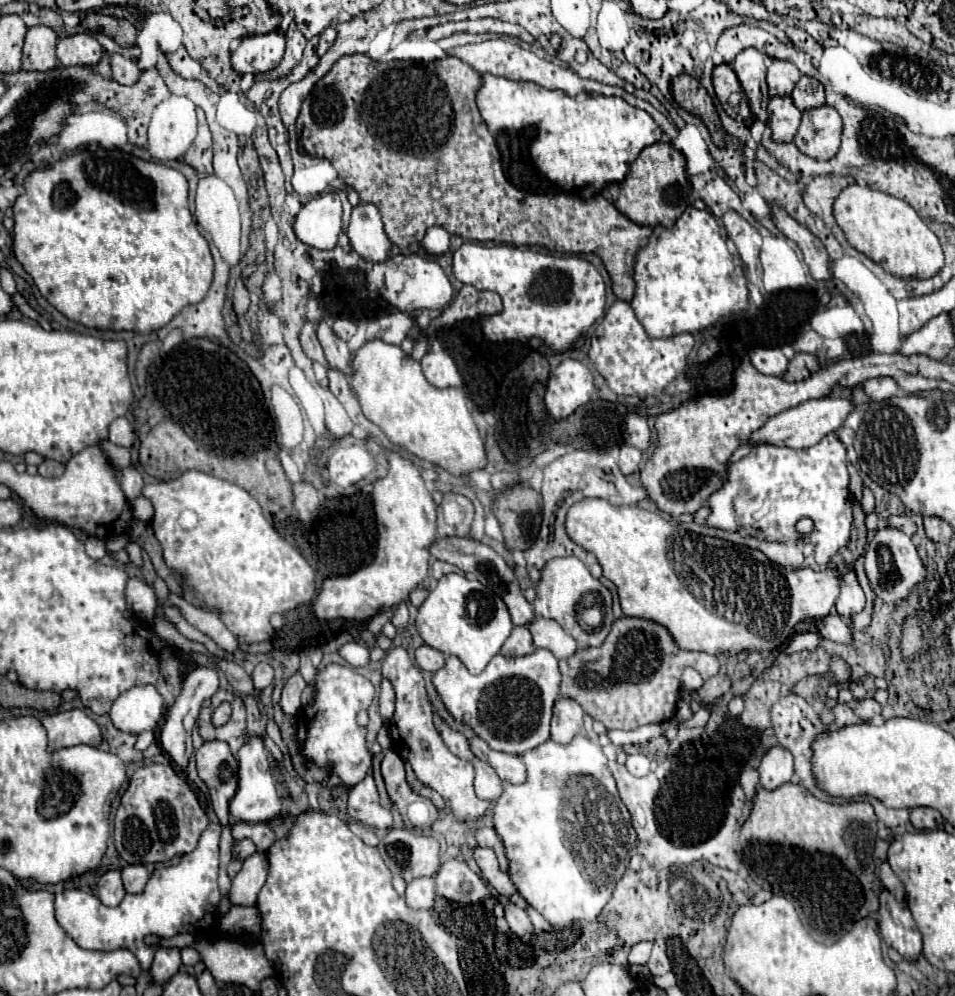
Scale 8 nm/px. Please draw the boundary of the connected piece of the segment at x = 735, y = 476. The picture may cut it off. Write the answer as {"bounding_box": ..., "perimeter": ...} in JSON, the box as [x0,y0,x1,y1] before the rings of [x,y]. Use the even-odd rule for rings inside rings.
{"bounding_box":[707,433,853,565],"perimeter":[[[835,433],[825,435],[817,445],[805,449],[761,443],[729,467],[727,483],[709,497],[711,515],[707,525],[765,541],[785,541],[799,539],[797,523],[809,517],[813,531],[803,539],[815,545],[817,565],[829,565],[831,557],[849,539],[853,513],[847,485],[847,451]]]}

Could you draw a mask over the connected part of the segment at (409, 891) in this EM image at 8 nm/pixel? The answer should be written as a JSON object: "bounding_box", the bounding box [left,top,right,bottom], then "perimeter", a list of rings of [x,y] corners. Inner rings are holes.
{"bounding_box":[405,877,435,909],"perimeter":[[[419,877],[407,883],[405,901],[411,909],[431,909],[433,899],[435,899],[435,889],[431,877]]]}

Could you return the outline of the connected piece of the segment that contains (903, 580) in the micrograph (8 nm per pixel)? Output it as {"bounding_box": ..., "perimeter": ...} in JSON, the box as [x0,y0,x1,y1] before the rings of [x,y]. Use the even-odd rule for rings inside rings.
{"bounding_box":[865,525,925,603],"perimeter":[[[891,525],[877,529],[875,537],[869,541],[869,547],[865,547],[865,571],[875,595],[887,603],[905,599],[911,587],[925,579],[925,565],[921,563],[913,541],[903,531]]]}

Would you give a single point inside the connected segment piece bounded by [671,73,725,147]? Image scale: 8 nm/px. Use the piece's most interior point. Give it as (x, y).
(688, 92)

